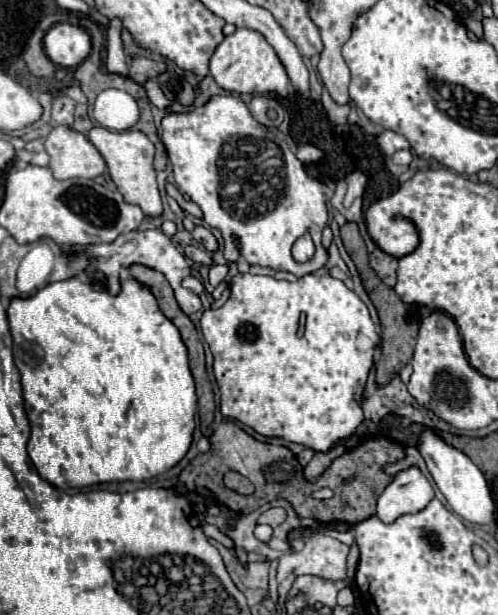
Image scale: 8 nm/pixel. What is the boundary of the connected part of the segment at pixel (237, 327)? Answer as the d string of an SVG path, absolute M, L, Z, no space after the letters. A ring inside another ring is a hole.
M239 273L231 279L231 295L227 299L227 303L219 309L207 309L203 311L201 317L201 329L203 329L203 337L213 353L213 371L215 371L215 379L219 385L219 393L221 393L221 413L225 417L237 419L245 425L249 425L251 429L255 429L257 433L265 435L265 437L281 437L285 441L291 443L299 443L305 445L309 449L313 449L315 453L327 453L333 447L337 447L339 443L345 443L347 449L355 447L355 443L359 441L355 435L357 425L363 421L363 409L361 409L361 397L363 397L363 389L369 377L369 371L373 367L373 359L375 359L375 351L381 343L381 337L377 333L377 327L369 315L367 305L357 297L355 291L347 289L343 285L343 281L331 277L331 275L315 275L309 273L301 279L297 279L295 283L291 281L277 281L275 277L265 277L265 275L251 275L251 273ZM301 313L307 315L307 325L305 325L305 333L303 337L297 337L297 325L299 325L299 317Z

